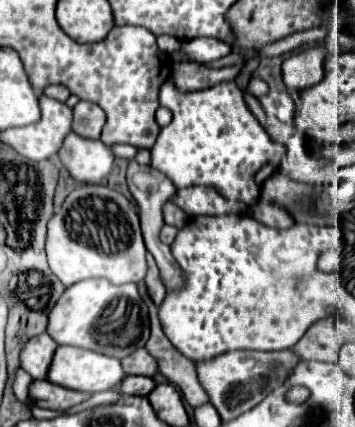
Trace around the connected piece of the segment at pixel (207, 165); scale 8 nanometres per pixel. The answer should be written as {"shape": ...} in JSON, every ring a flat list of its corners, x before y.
{"shape":[[165,81,165,83,161,85,161,91,159,91,159,103,161,103,163,107,167,107,167,109,173,113,173,121,171,121,167,127,163,127,163,129,161,129,161,133,159,133,157,141,155,141,155,145,151,147,151,167,153,167,153,169,157,169,157,171,161,171,163,175,167,175,167,177,175,183,175,187,177,187,177,189,187,189,187,187,195,187,195,185,211,187,211,189,215,189,217,193,221,193,221,197,225,197,225,199,245,203,246,211,246,205,253,205,253,203,257,201,259,191,261,191,261,183,263,183,269,175,273,175,279,167,280,171,285,172,287,175,287,169,291,169,295,163,303,163,303,161,307,161,307,159,287,157,287,155,289,155,289,153,287,153,287,145,273,141,273,139,269,137,269,133,263,129,263,125,259,125,259,123,261,124,265,121,265,117,261,117,259,121,253,117,253,113,251,113,251,111,247,109,247,105,245,105,245,101,243,101,243,93,241,93,241,89,235,85,235,81,223,81,223,83,219,83,219,85,213,85,213,87,209,87,209,89,201,89,201,91,179,91,179,89,177,89,171,81]]}

